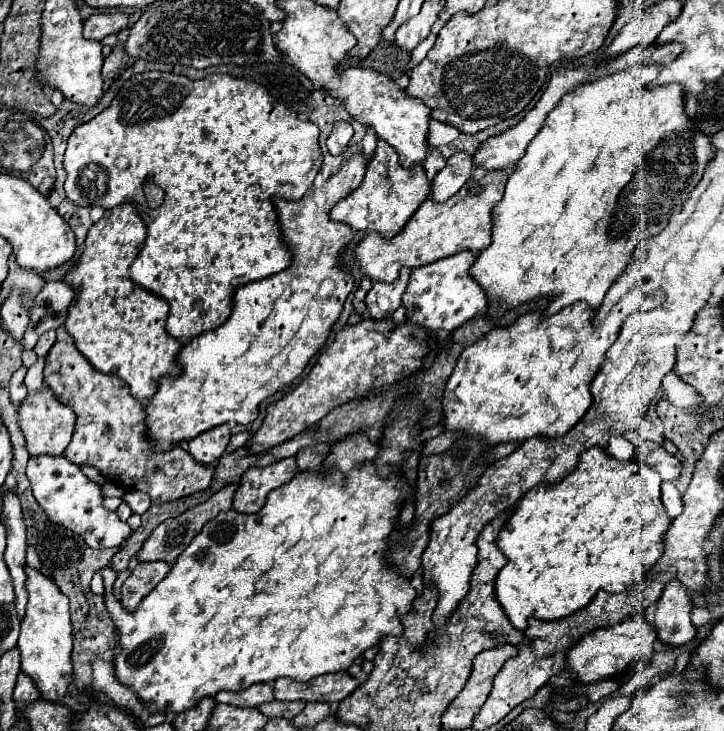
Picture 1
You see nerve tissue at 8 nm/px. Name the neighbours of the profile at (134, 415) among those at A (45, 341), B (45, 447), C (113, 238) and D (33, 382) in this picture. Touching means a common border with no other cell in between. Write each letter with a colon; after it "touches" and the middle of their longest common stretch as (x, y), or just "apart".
A: touches (53, 342)
B: touches (69, 407)
C: touches (99, 370)
D: touches (43, 370)

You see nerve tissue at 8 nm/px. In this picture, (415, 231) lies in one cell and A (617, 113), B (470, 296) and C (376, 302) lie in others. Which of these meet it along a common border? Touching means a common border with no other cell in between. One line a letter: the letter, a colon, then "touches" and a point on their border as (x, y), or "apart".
A: touches (492, 216)
B: touches (445, 257)
C: touches (395, 278)

